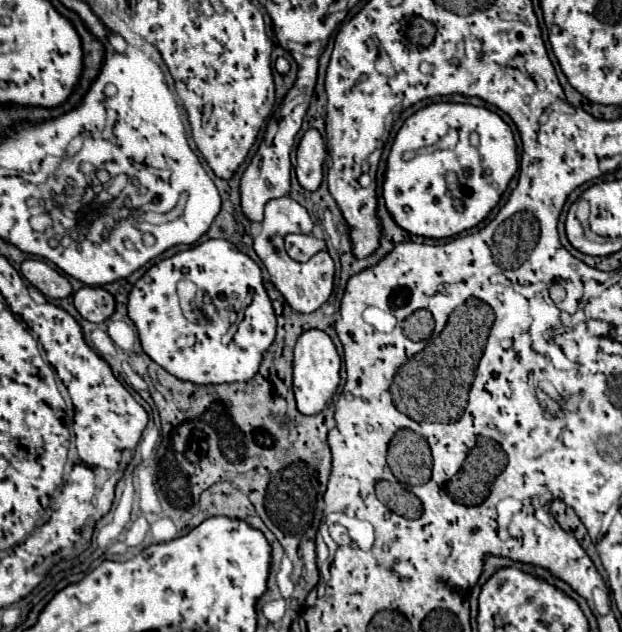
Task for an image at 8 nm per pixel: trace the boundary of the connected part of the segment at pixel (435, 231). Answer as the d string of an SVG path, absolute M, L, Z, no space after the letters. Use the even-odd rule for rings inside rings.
M432 103L422 107L416 115L406 119L404 127L394 139L388 155L386 181L382 187L386 207L394 221L408 233L444 239L458 235L460 231L476 227L500 201L510 179L518 172L518 153L510 127L492 111L466 103ZM448 129L460 131L460 139L452 151L430 147L406 161L406 151L418 151L428 145L436 145ZM470 133L480 135L478 153L470 145ZM446 169L460 175L460 189L450 191L444 181Z

